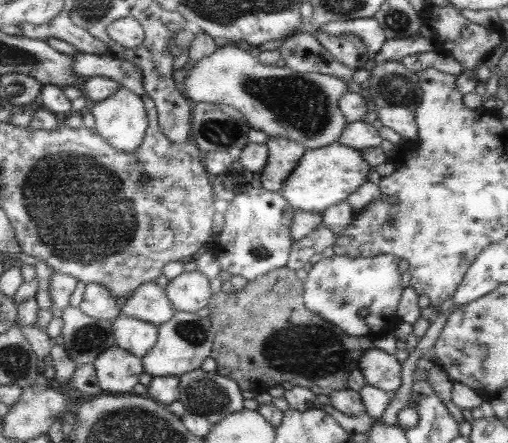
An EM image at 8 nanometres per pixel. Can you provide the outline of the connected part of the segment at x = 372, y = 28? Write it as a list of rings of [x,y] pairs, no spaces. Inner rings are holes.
[[[353,19],[341,23],[333,21],[325,24],[323,28],[319,28],[319,31],[336,35],[355,34],[367,44],[371,60],[376,60],[388,40],[385,31],[375,19]]]

